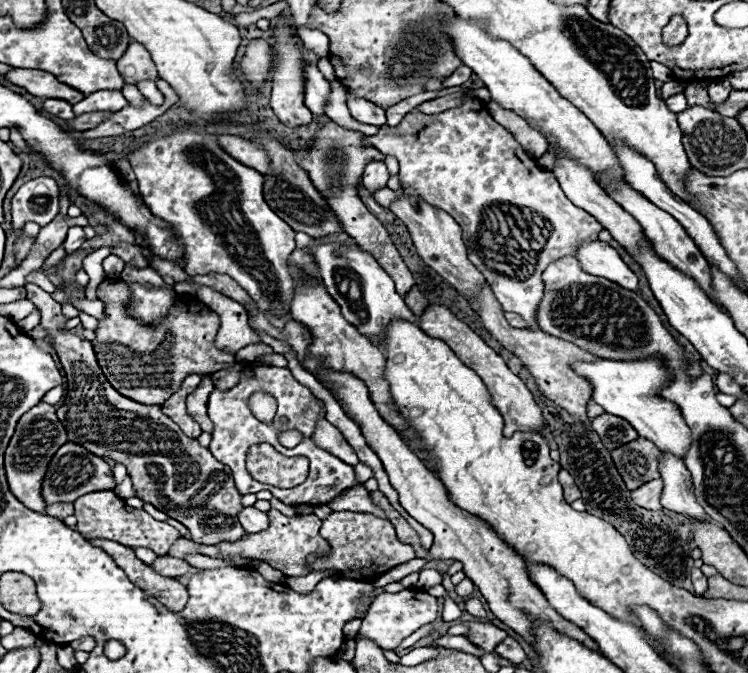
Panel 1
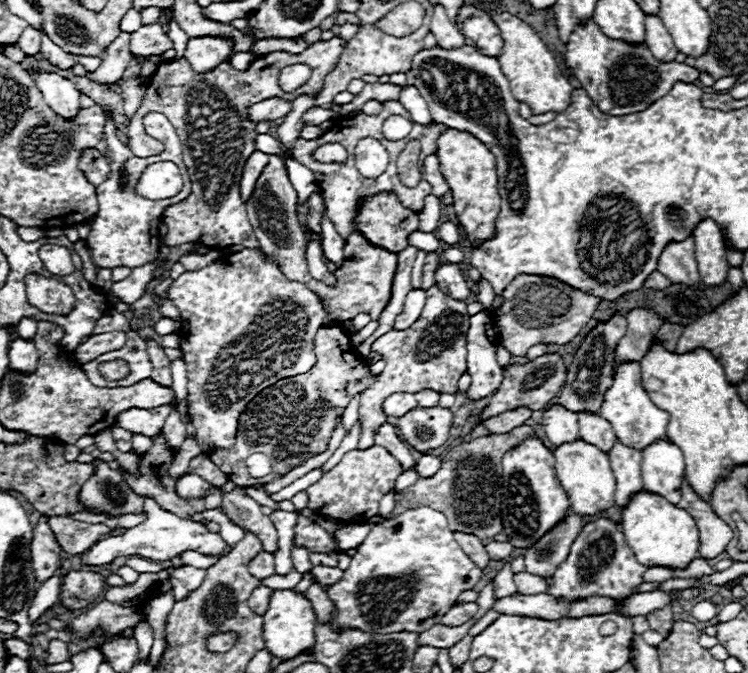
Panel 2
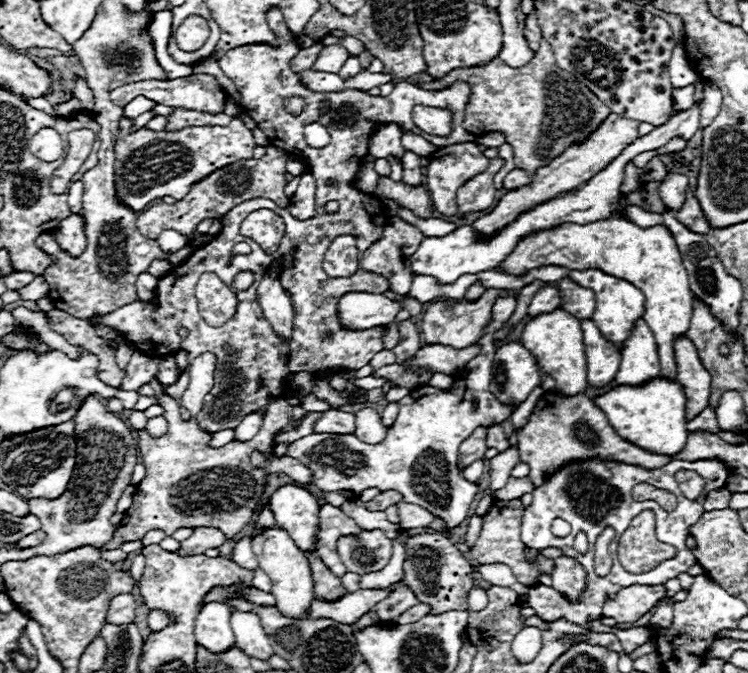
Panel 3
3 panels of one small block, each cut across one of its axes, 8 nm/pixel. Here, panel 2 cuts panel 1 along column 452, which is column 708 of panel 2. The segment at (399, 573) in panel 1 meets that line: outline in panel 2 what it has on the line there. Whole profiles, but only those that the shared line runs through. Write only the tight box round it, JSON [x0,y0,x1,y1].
[678,478,732,560]

